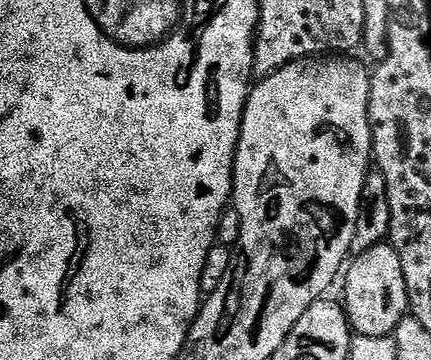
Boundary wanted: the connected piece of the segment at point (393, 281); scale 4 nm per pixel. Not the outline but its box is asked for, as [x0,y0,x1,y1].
[342,244,409,339]

